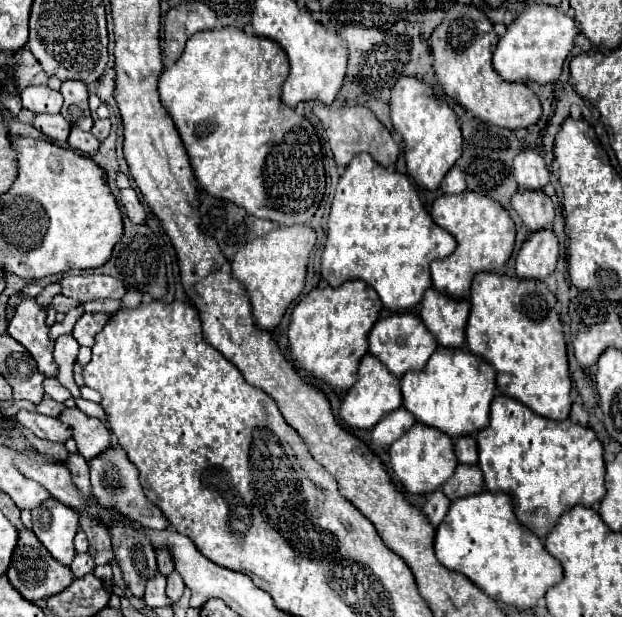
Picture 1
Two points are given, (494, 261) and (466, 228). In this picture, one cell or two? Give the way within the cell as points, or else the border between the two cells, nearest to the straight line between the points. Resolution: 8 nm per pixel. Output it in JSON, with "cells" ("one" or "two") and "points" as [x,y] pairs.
{"cells":"one","points":[[489,243],[472,240]]}

